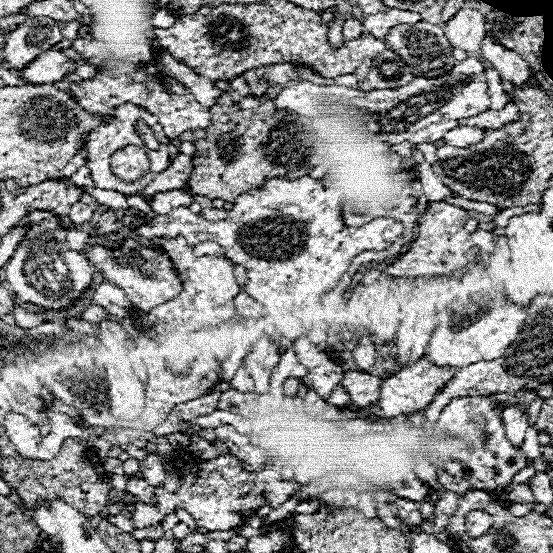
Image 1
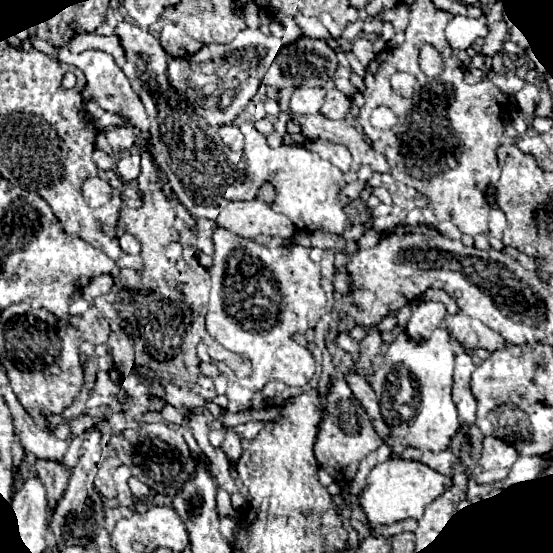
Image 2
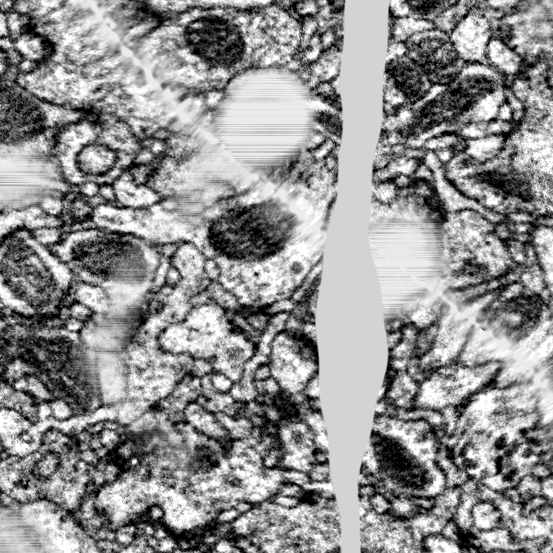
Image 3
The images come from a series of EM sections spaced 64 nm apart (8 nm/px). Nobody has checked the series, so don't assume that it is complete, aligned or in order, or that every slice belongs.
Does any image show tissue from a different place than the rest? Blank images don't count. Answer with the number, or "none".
none

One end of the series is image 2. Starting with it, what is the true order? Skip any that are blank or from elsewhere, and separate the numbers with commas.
2, 3, 1

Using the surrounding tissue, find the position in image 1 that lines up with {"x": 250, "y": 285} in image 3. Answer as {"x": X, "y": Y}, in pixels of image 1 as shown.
{"x": 284, "y": 292}

